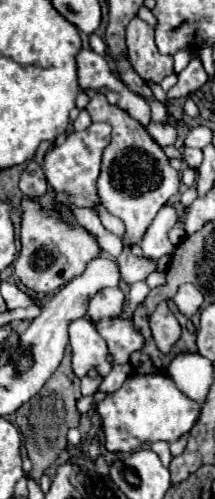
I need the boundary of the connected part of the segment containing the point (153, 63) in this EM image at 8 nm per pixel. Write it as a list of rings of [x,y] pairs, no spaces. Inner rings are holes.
[[[138,16],[126,26],[128,56],[138,76],[148,84],[160,84],[164,76],[172,74],[172,56],[162,56],[154,44],[154,30]]]

